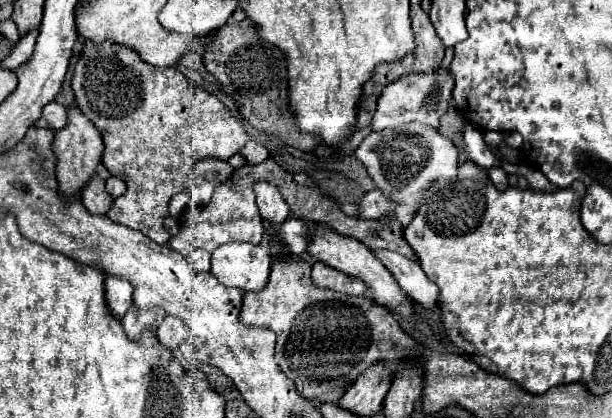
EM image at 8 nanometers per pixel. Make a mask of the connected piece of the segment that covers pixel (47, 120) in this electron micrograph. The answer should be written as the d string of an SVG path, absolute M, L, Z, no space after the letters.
M49 102L43 108L43 114L41 114L39 122L35 122L35 126L49 128L49 130L61 130L61 128L65 128L65 122L67 122L67 108L57 102Z

